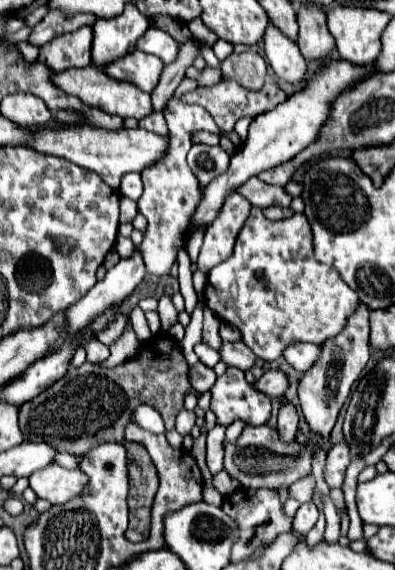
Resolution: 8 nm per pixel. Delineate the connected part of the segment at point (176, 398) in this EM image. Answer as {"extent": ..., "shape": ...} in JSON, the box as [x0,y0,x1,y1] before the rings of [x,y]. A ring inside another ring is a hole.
{"extent":[20,335,192,457],"shape":[[[168,335],[152,337],[140,345],[138,357],[124,361],[114,369],[100,369],[90,365],[90,373],[82,369],[66,373],[54,385],[44,389],[34,401],[26,401],[20,407],[20,429],[26,441],[46,441],[60,453],[82,457],[92,447],[102,443],[122,441],[124,425],[138,405],[154,407],[166,425],[166,431],[174,429],[176,415],[184,409],[184,397],[192,391],[188,379],[188,363]]]}

